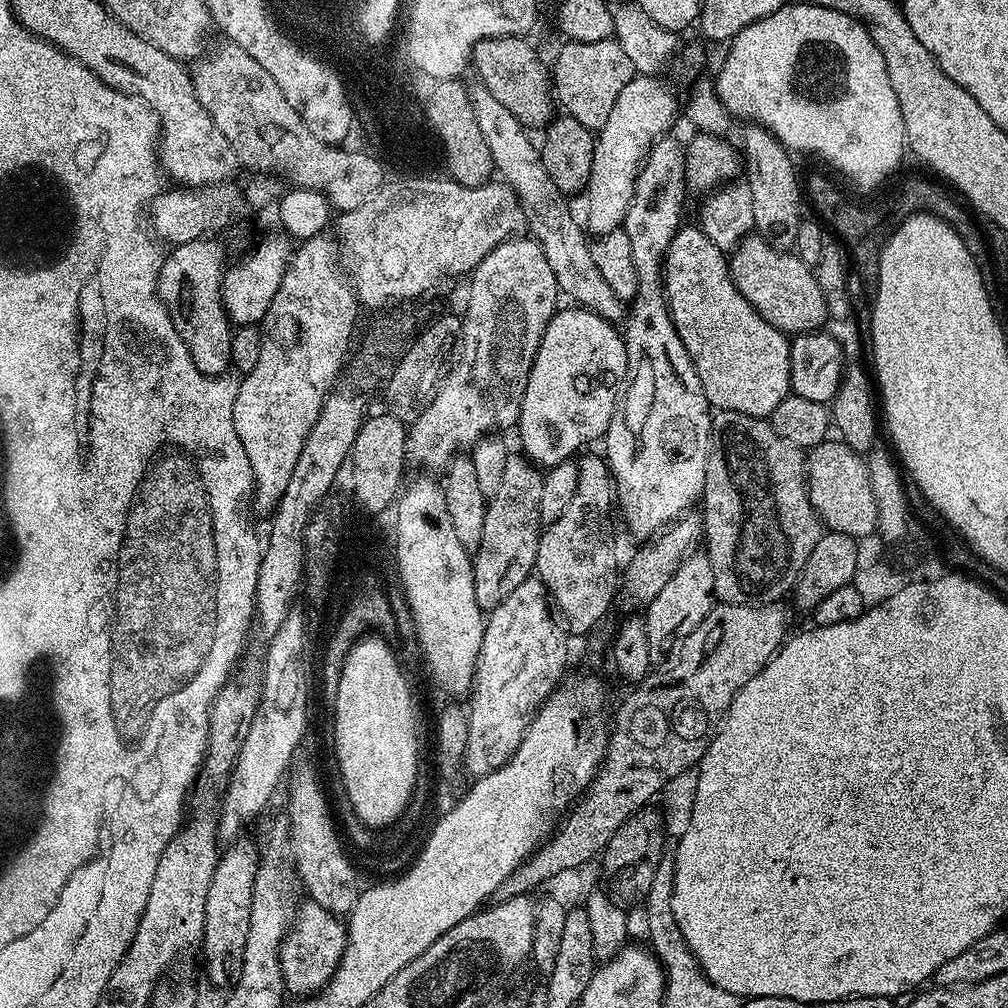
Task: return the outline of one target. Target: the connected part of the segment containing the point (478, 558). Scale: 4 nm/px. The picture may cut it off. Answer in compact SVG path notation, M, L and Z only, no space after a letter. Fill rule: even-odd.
M509 455L502 483L488 500L482 546L472 556L475 598L481 611L489 612L500 605L515 587L529 579L535 569L537 546L542 531L542 482L543 473L535 465L521 455Z

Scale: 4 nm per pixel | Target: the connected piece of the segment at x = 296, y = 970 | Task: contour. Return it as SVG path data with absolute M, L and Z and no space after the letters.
M316 903L303 904L299 905L297 917L280 943L280 969L284 987L296 998L314 996L324 989L336 973L338 962L348 945L345 925L337 917Z

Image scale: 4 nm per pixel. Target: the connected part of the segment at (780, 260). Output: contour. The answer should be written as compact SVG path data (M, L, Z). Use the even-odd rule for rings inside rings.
M749 234L732 249L728 262L728 272L732 275L734 286L774 326L785 334L799 334L801 332L818 332L825 327L824 320L829 319L826 298L822 298L822 290L816 281L816 273L809 265L801 262L792 252L774 250L761 236Z

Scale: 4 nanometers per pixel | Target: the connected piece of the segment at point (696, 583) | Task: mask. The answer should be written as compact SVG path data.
M697 550L680 563L670 582L666 582L666 587L658 593L658 598L646 606L648 645L653 661L660 662L668 651L671 653L710 614L715 594L714 570L710 570L710 558L707 551Z

